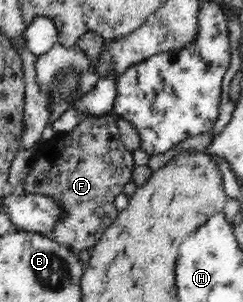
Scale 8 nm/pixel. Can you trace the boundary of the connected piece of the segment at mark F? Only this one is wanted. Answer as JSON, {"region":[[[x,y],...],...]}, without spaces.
{"region":[[[113,114],[89,116],[81,120],[74,129],[55,134],[51,140],[44,143],[39,142],[32,154],[29,170],[18,187],[23,194],[40,194],[58,202],[60,217],[48,235],[55,242],[76,252],[94,247],[104,230],[117,216],[118,211],[113,202],[123,192],[123,186],[132,180],[132,171],[136,168],[132,152],[121,141],[116,121],[117,117]]]}

